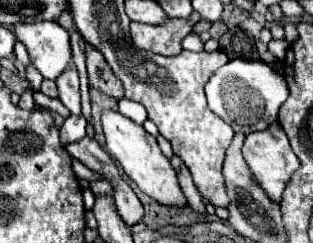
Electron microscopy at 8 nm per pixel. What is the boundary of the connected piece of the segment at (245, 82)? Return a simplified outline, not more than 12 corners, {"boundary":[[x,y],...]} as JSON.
{"boundary":[[229,60],[205,84],[235,132],[265,130],[289,90],[271,66]]}

